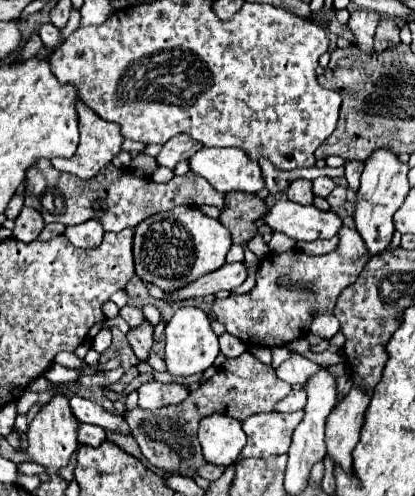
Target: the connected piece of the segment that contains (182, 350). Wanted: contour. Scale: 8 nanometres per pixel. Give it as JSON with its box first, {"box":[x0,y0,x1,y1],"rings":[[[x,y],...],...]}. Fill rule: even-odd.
{"box":[165,306,219,378],"rings":[[[183,306],[173,314],[173,318],[167,322],[167,328],[165,328],[165,342],[167,342],[165,346],[167,372],[179,378],[205,372],[209,366],[213,366],[219,354],[219,340],[209,326],[209,316],[195,306]]]}

